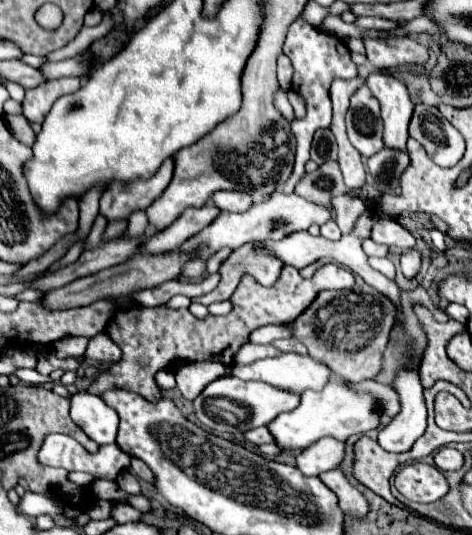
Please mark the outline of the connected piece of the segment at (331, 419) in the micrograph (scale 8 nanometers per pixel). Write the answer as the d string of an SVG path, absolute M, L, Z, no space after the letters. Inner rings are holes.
M333 378L327 382L327 386L321 392L305 390L301 394L299 406L291 412L281 414L267 428L269 428L275 444L279 446L279 450L289 452L289 450L305 450L325 436L345 442L353 434L365 434L365 432L377 428L377 424L379 424L379 418L377 418L373 400L367 398L365 394L357 394L355 390L349 390L345 380Z

